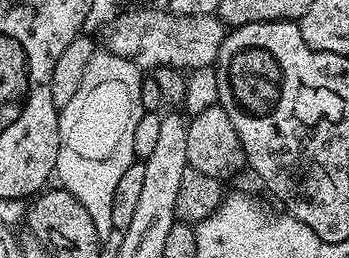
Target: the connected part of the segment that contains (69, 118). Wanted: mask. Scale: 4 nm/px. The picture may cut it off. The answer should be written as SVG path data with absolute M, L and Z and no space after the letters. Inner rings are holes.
M98 52L86 64L86 76L82 76L82 84L70 104L59 107L60 123L58 136L58 160L56 161L55 177L60 177L59 185L68 190L90 212L90 220L94 220L94 228L102 236L109 233L112 221L110 220L110 204L114 204L114 187L122 172L130 168L132 162L137 161L134 152L136 143L136 129L140 119L145 117L142 108L142 70L131 58L123 58L117 54Z

